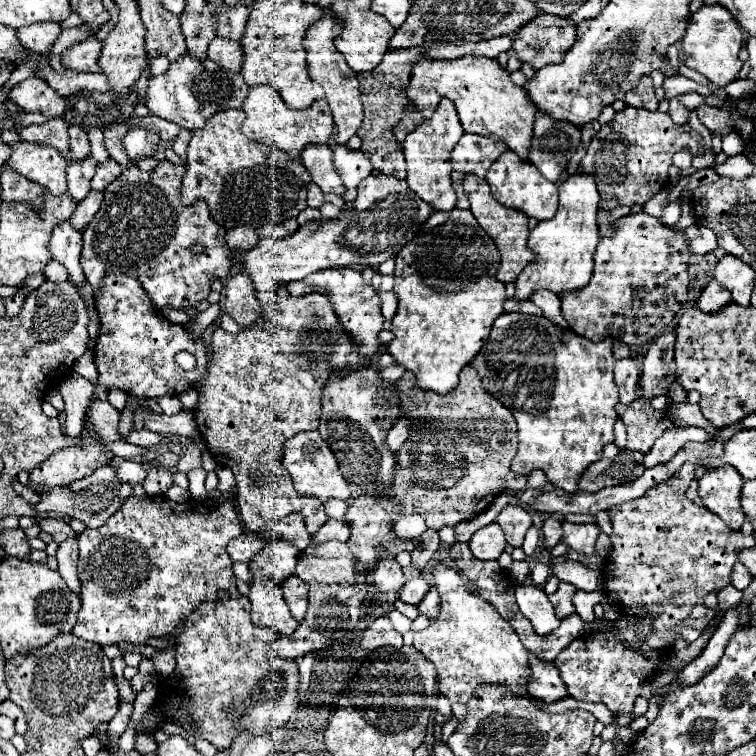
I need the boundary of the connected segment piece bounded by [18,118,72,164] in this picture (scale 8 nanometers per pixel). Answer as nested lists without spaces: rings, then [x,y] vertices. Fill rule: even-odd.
[[[62,118],[48,120],[46,124],[34,124],[30,128],[18,130],[20,138],[26,142],[36,142],[36,144],[46,144],[56,148],[64,160],[70,164],[70,146],[68,146],[68,126]]]

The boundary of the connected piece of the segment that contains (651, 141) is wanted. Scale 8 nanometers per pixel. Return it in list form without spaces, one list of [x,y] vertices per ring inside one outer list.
[[[628,106],[622,112],[616,112],[614,120],[602,126],[602,130],[592,138],[582,160],[582,172],[594,178],[602,210],[644,204],[666,188],[672,154],[686,144],[692,144],[690,134],[682,126],[674,124],[668,114]]]

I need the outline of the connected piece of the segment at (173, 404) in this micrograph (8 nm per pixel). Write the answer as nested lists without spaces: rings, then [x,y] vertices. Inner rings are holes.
[[[162,396],[162,398],[158,398],[158,404],[162,406],[164,414],[176,414],[176,412],[186,410],[184,404],[180,402],[180,398],[176,398],[176,396]]]

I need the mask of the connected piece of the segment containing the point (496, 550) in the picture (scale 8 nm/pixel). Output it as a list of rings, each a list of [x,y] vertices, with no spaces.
[[[492,522],[492,524],[480,528],[478,532],[474,532],[468,546],[470,546],[470,552],[478,560],[498,560],[498,556],[506,548],[506,538],[504,538],[502,528]]]

